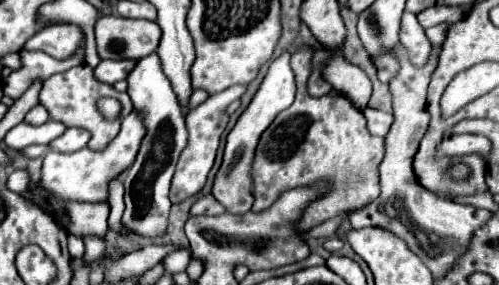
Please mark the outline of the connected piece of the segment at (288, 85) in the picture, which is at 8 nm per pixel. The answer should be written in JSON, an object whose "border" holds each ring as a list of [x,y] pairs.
{"border":[[[285,52],[277,60],[271,62],[269,72],[267,72],[261,88],[257,90],[255,98],[251,100],[251,104],[247,106],[247,110],[239,116],[237,124],[233,126],[233,130],[227,134],[223,162],[221,162],[221,168],[219,168],[217,176],[215,176],[215,182],[213,182],[213,196],[221,204],[225,204],[227,212],[231,212],[231,214],[245,214],[245,212],[251,210],[251,206],[253,206],[251,164],[253,164],[255,148],[259,144],[261,134],[275,120],[275,116],[281,110],[289,108],[295,100],[295,76],[293,76],[293,70],[291,70],[290,58],[290,53]]]}

